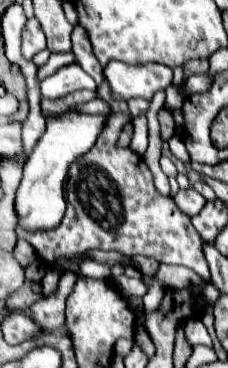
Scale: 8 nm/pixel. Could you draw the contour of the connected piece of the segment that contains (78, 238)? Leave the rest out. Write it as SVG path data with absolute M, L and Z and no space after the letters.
M111 112L93 148L75 160L65 180L67 212L57 228L27 232L16 228L18 239L28 237L35 252L45 264L57 258L73 258L85 250L117 250L125 256L151 256L165 264L181 264L209 280L209 266L203 256L203 240L197 236L189 216L185 216L171 198L159 196L153 186L153 172L131 148L117 144L121 128L129 122L129 114Z

